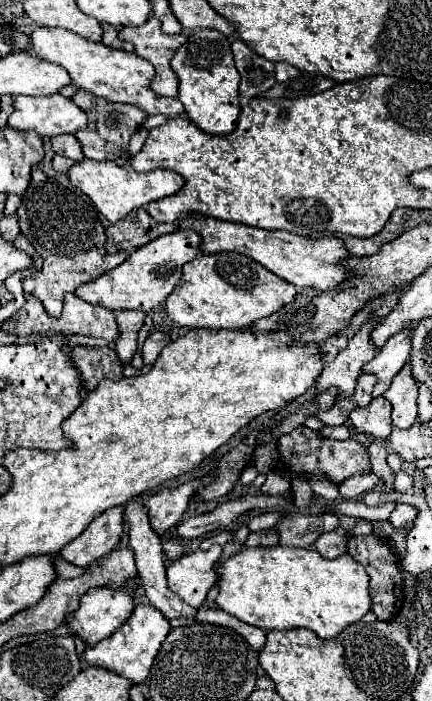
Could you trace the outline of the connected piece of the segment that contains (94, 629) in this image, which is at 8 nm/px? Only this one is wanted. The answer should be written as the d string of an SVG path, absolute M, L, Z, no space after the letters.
M129 579L123 587L95 587L95 591L83 595L79 609L75 611L73 619L69 621L73 633L81 635L85 643L97 643L99 639L111 635L119 625L123 625L135 607L135 591L139 587L139 579Z

